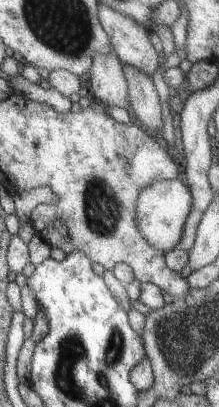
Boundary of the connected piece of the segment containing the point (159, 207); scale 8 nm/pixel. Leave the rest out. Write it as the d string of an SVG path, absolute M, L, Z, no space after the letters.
M166 179L154 182L146 186L140 193L139 201L136 203L136 222L144 238L158 250L167 253L175 249L183 237L184 225L191 214L192 192L186 188L180 179Z

